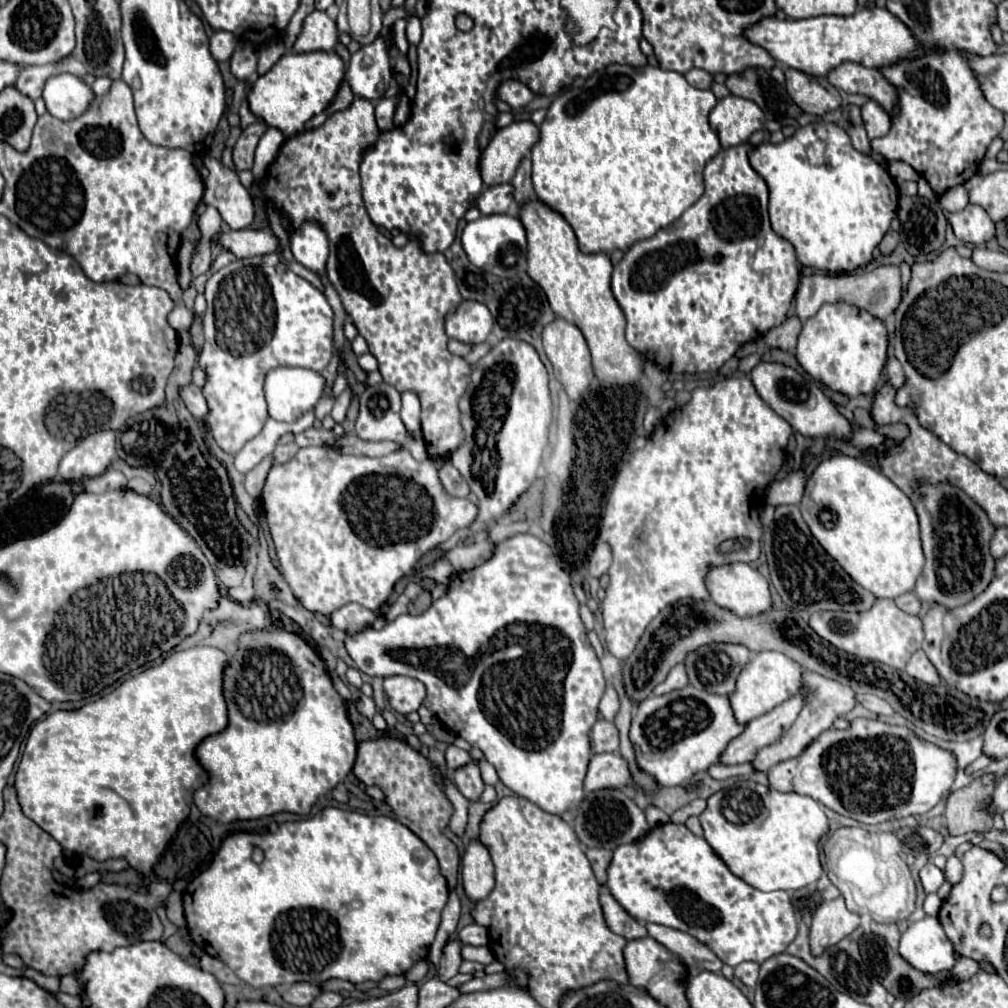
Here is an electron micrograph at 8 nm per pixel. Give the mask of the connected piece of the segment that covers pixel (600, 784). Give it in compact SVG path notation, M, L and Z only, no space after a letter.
M594 754L590 758L584 790L596 792L596 790L622 790L622 788L634 788L632 772L628 768L628 762L620 754Z

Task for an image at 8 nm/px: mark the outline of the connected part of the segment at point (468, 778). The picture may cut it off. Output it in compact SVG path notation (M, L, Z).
M466 764L464 768L458 768L452 774L452 780L456 784L456 788L470 800L470 802L478 802L482 792L484 792L484 780L480 776L480 770L476 768L476 764Z

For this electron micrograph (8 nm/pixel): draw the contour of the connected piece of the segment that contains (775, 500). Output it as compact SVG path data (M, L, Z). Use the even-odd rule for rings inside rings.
M794 470L784 480L780 480L780 482L776 480L776 482L770 484L766 502L772 504L772 506L780 506L780 504L800 504L804 486L806 486L804 472L802 470Z

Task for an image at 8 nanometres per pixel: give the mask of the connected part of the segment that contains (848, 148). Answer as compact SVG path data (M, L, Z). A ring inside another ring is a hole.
M826 122L808 124L804 128L798 128L794 136L786 138L780 144L758 144L754 150L750 150L750 164L770 188L772 230L794 246L796 258L802 266L826 270L830 274L852 274L854 270L864 268L872 262L874 248L882 242L884 234L890 230L890 222L896 218L898 186L876 160L852 148L848 134L842 128ZM814 142L824 142L824 158L830 158L826 164L808 160L808 148Z

